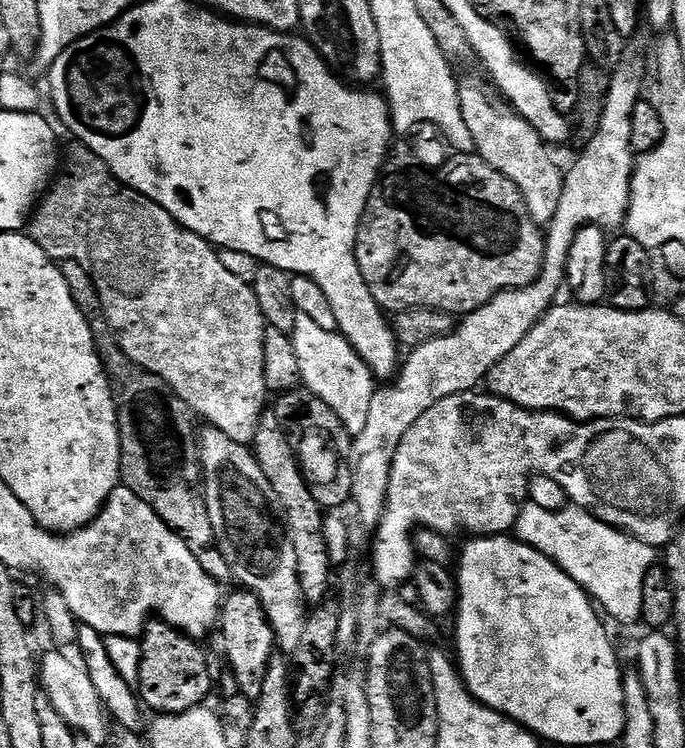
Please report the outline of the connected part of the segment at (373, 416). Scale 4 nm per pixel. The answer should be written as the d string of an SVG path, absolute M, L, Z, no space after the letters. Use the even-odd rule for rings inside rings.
M625 58L622 63L611 73L608 82L608 97L606 98L606 106L602 110L602 122L598 126L598 130L592 135L591 140L583 145L584 153L576 160L576 165L572 169L567 169L564 177L564 189L562 190L562 202L558 202L558 214L554 214L551 224L546 228L546 241L544 246L544 265L540 271L540 276L530 286L525 288L515 288L509 292L499 292L494 298L490 298L490 302L486 302L486 306L482 306L478 310L467 313L463 317L464 320L455 325L452 331L445 334L442 338L434 338L434 342L426 342L422 346L411 349L407 353L406 359L399 365L398 371L394 379L387 386L377 387L374 398L370 402L370 415L366 417L366 430L362 430L362 434L354 437L352 442L352 498L351 503L356 504L356 512L360 515L362 523L368 527L368 530L375 529L379 524L382 514L384 513L384 503L388 497L388 487L390 486L390 466L394 462L394 454L398 450L398 446L402 442L402 438L406 434L406 430L410 430L410 426L414 426L414 422L418 422L418 418L422 418L422 414L426 414L426 410L430 410L430 406L434 406L438 402L442 402L442 398L450 398L454 394L462 394L463 392L470 392L479 389L481 385L488 379L489 372L502 362L502 358L506 358L506 354L510 354L510 350L514 350L514 346L518 346L518 342L522 342L522 338L526 338L526 334L530 334L530 330L540 319L548 313L548 309L557 303L558 297L556 295L560 292L560 287L563 289L566 284L566 269L568 267L568 255L570 254L570 246L574 242L574 238L578 234L580 228L603 228L611 230L611 228L620 228L625 223L628 214L628 207L631 204L631 188L632 188L632 174L634 167L634 151L631 144L631 115L634 114L634 108L637 103L642 100L642 91L644 88L644 64L640 60L632 60L632 58Z

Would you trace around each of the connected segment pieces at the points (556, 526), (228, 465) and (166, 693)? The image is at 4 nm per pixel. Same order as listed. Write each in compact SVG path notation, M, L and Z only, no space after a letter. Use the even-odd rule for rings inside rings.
M531 502L520 509L514 529L516 539L534 546L592 597L605 613L609 612L620 624L637 623L640 620L642 582L658 560L657 549L637 540L635 536L611 528L591 513L575 506L567 506L558 512L544 510Z
M217 428L205 429L198 438L201 485L216 545L222 550L235 583L258 598L276 635L277 649L293 655L310 612L298 586L298 562L284 525L284 507L278 502L278 494L274 494L266 474L262 474L262 466L258 466L249 445L234 442Z
M149 622L144 626L140 649L140 683L138 695L143 707L152 714L173 716L191 708L201 707L212 692L212 672L201 645L178 629L163 622Z

